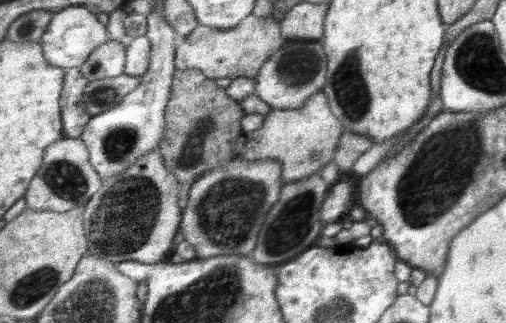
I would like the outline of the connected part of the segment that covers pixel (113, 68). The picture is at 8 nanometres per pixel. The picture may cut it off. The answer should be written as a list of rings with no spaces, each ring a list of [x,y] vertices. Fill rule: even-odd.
[[[108,40],[79,66],[80,72],[88,82],[122,75],[126,72],[127,46],[126,42]]]

